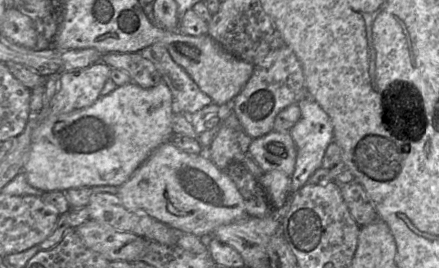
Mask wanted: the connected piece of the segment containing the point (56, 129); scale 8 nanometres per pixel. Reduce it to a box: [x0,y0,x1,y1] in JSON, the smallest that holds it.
[23,79,175,192]

